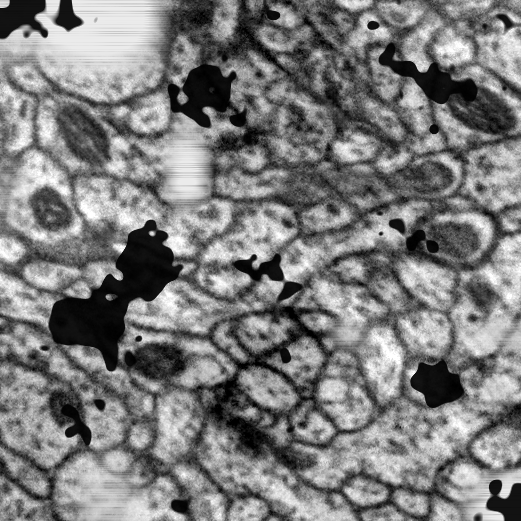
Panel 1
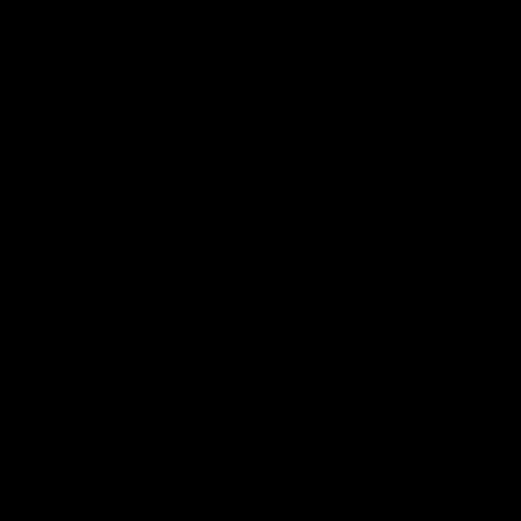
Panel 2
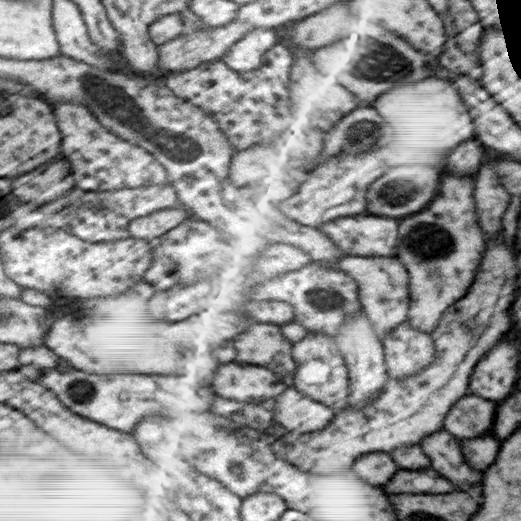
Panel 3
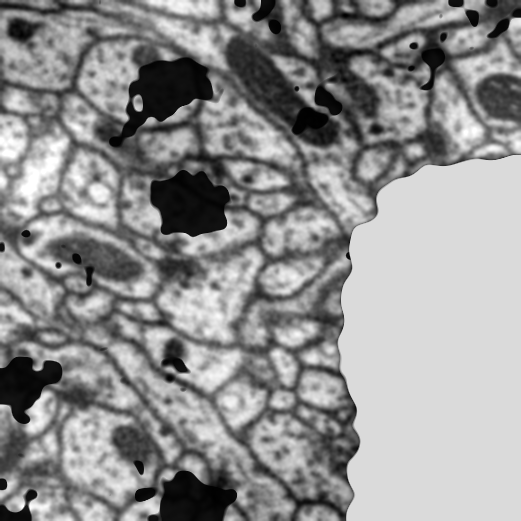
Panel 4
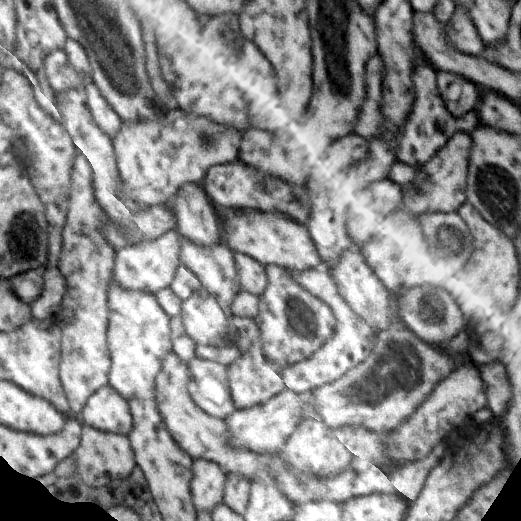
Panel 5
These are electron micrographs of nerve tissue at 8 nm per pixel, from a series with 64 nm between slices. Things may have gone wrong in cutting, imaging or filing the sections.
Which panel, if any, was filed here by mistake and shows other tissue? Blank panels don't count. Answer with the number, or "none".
none

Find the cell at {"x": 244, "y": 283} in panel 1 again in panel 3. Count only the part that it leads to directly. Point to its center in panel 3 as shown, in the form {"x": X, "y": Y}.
{"x": 178, "y": 304}

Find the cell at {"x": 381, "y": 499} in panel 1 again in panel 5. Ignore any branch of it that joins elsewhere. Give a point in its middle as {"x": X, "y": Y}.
{"x": 206, "y": 488}

